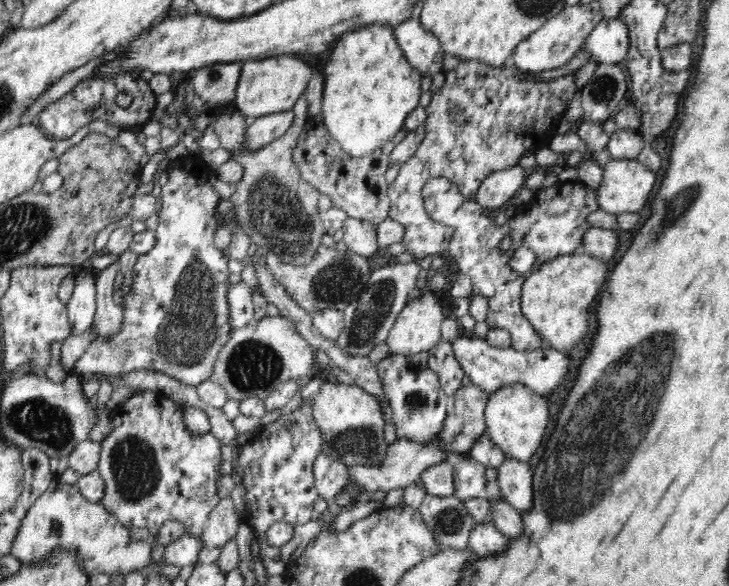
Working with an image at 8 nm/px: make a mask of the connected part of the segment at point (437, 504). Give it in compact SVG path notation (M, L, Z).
M427 494L419 506L424 523L438 540L438 550L468 548L473 518L464 502L456 495L439 497Z

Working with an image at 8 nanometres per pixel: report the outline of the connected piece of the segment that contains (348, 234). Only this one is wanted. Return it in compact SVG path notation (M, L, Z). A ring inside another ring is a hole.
M349 217L344 222L343 230L344 243L353 254L376 254L379 248L376 223Z

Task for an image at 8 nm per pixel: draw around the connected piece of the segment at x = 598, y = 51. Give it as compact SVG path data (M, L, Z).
M603 19L600 24L588 34L582 48L590 52L590 59L595 59L597 64L620 64L628 54L630 37L628 37L628 26L620 19Z

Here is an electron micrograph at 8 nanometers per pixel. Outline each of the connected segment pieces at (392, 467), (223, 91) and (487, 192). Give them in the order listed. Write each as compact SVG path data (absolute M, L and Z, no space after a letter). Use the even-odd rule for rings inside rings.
M471 384L460 387L447 400L447 415L438 435L438 442L432 444L419 444L403 437L395 437L386 450L386 456L380 464L354 464L348 466L350 482L352 486L358 484L365 492L382 490L386 493L394 488L405 488L414 485L424 470L428 470L434 464L440 464L451 459L455 461L469 457L474 442L486 433L484 410L488 402L488 393L479 386Z
M243 62L214 63L192 72L188 86L207 104L234 103Z
M514 166L489 175L476 192L475 203L479 210L496 210L515 198L518 189L526 186L524 169Z

